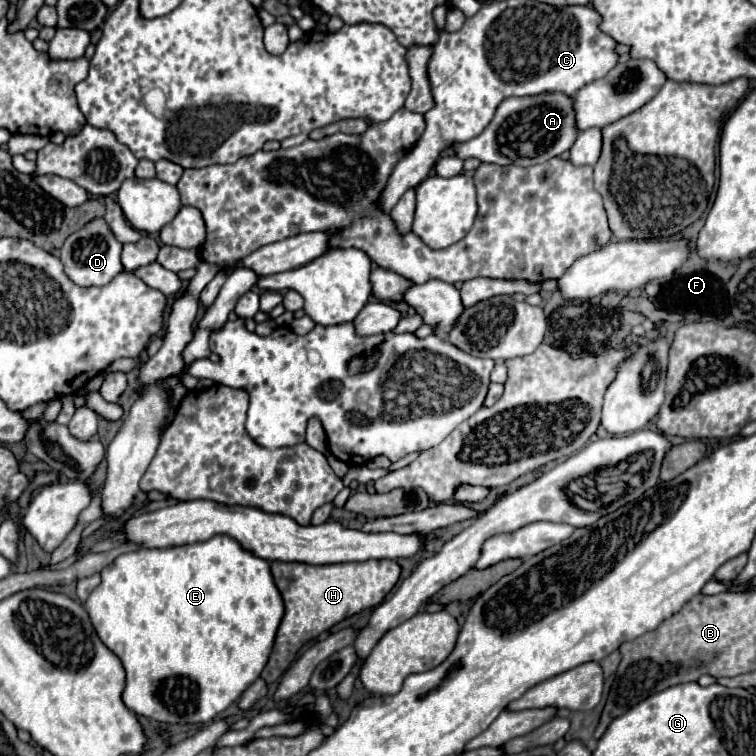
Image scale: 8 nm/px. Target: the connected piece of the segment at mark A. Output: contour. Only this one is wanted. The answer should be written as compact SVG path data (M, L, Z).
M543 92L537 96L513 96L505 98L489 122L489 126L475 138L467 142L455 142L451 150L461 158L477 158L487 164L499 166L533 166L543 164L555 156L567 152L577 140L575 126L575 96L567 96L563 92Z

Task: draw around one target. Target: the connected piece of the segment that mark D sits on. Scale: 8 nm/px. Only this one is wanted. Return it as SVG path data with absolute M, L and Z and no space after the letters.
M91 218L83 228L69 234L61 248L61 262L65 266L65 274L79 286L105 286L119 272L123 272L121 248L123 244L113 236L107 222L103 218Z

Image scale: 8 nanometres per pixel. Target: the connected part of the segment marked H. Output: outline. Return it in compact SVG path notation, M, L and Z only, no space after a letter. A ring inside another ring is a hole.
M275 560L271 562L271 574L285 602L285 616L279 624L269 662L261 674L267 684L277 682L283 676L305 642L365 608L379 606L399 580L401 568L395 560L365 560L323 566Z

